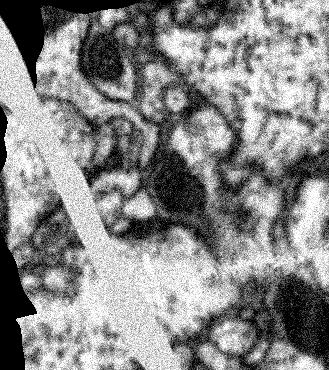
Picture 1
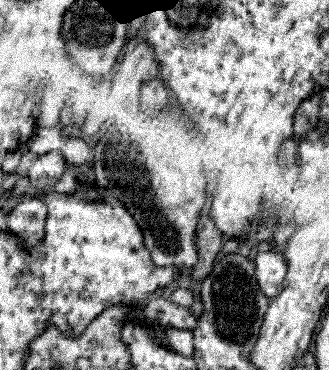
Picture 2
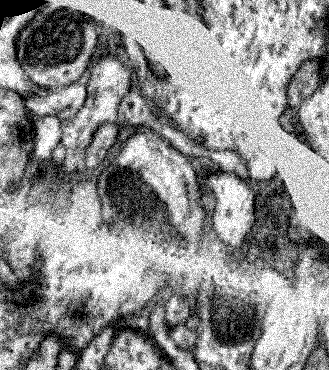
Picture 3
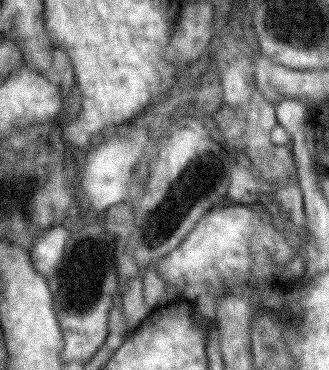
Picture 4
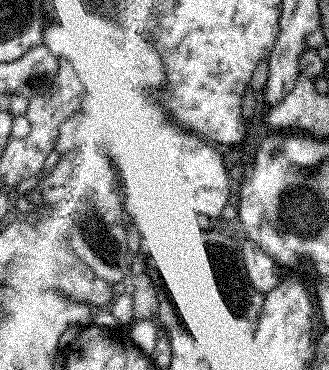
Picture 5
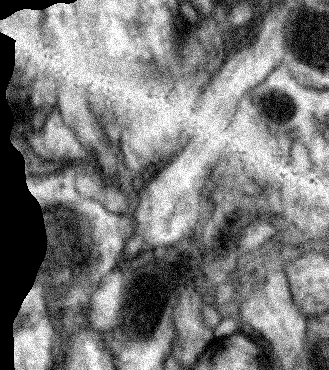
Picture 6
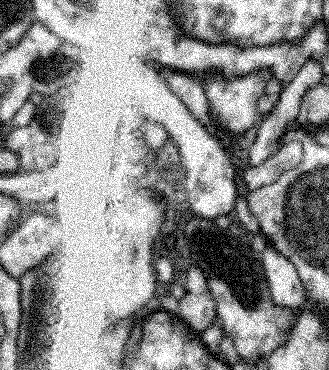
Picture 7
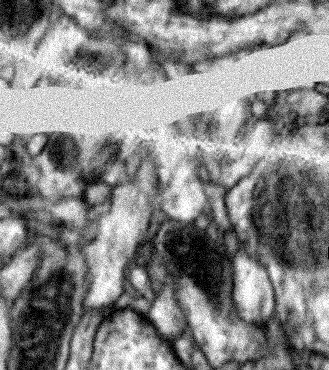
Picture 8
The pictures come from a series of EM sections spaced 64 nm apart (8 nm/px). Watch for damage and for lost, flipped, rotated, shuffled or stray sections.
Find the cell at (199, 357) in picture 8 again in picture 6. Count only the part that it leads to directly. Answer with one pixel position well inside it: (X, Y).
(173, 369)

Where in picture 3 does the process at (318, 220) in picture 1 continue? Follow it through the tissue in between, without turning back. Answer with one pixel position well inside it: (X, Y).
(235, 213)

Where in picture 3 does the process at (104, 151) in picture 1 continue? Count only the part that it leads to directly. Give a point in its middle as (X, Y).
(46, 129)

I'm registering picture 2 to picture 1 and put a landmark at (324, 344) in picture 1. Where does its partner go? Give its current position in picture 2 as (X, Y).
(250, 342)

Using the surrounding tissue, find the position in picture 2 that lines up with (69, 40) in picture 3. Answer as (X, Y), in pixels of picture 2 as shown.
(103, 22)

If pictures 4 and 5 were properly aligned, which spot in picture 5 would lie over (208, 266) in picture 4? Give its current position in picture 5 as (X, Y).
(64, 292)

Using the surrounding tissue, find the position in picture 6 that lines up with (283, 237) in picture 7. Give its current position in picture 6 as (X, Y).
(104, 264)

